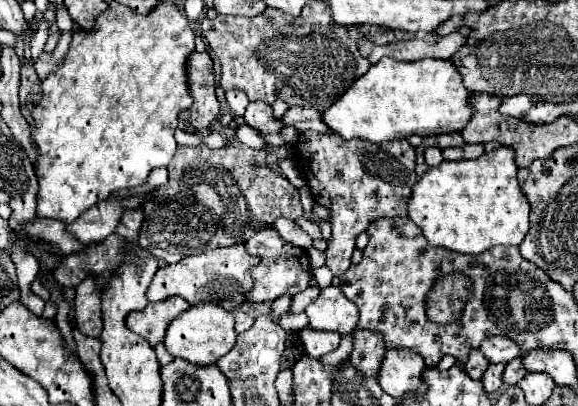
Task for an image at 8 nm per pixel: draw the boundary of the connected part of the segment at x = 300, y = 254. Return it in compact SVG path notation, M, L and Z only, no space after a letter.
M263 229L261 233L255 233L255 237L251 237L245 243L247 253L259 257L259 265L251 267L251 279L253 279L253 289L245 293L245 301L251 305L259 305L259 303L269 303L275 301L281 295L297 295L301 291L305 291L309 287L309 277L311 277L311 267L309 267L309 257L307 251L303 249L295 249L293 245L287 245L277 233L275 229Z

